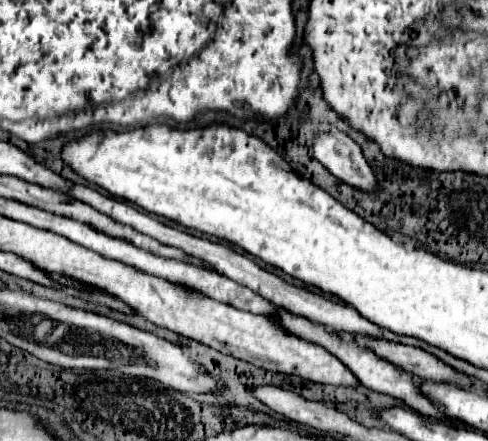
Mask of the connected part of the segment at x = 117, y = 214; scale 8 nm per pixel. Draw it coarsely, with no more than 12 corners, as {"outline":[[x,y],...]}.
{"outline":[[75,184],[71,198],[203,258],[265,300],[343,336],[381,338],[353,306],[287,284],[249,256]]}

